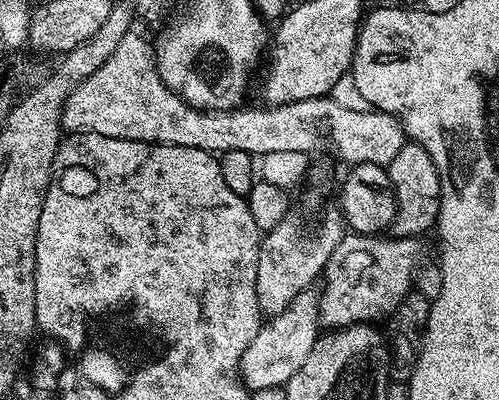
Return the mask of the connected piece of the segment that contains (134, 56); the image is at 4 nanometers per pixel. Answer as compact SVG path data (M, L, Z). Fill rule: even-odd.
M132 30L125 34L125 38L121 42L121 46L117 46L117 50L113 50L113 54L109 56L109 62L105 62L105 66L101 66L99 70L93 74L89 74L89 78L85 78L85 82L81 82L73 90L73 94L67 98L63 104L63 122L62 127L76 132L92 132L93 134L101 134L109 138L121 138L122 140L143 140L146 144L168 144L169 146L193 146L197 150L205 150L216 154L224 154L233 150L245 151L252 158L262 158L267 154L272 154L277 150L297 150L305 153L314 153L314 148L323 140L323 135L327 132L327 140L331 143L331 148L347 163L347 166L356 164L380 164L386 166L393 162L393 158L397 158L397 154L405 143L405 133L401 127L401 122L395 116L389 115L387 112L378 110L368 110L366 112L358 112L348 107L341 106L338 99L332 98L330 95L318 96L317 98L305 98L304 100L294 100L291 104L277 104L263 108L247 108L248 106L240 106L234 110L225 112L204 112L201 108L194 108L192 104L187 104L179 97L179 95L171 90L169 86L165 86L162 77L159 76L158 69L155 68L155 57L153 55L152 45L147 44L147 40L143 36L138 36L138 31Z

